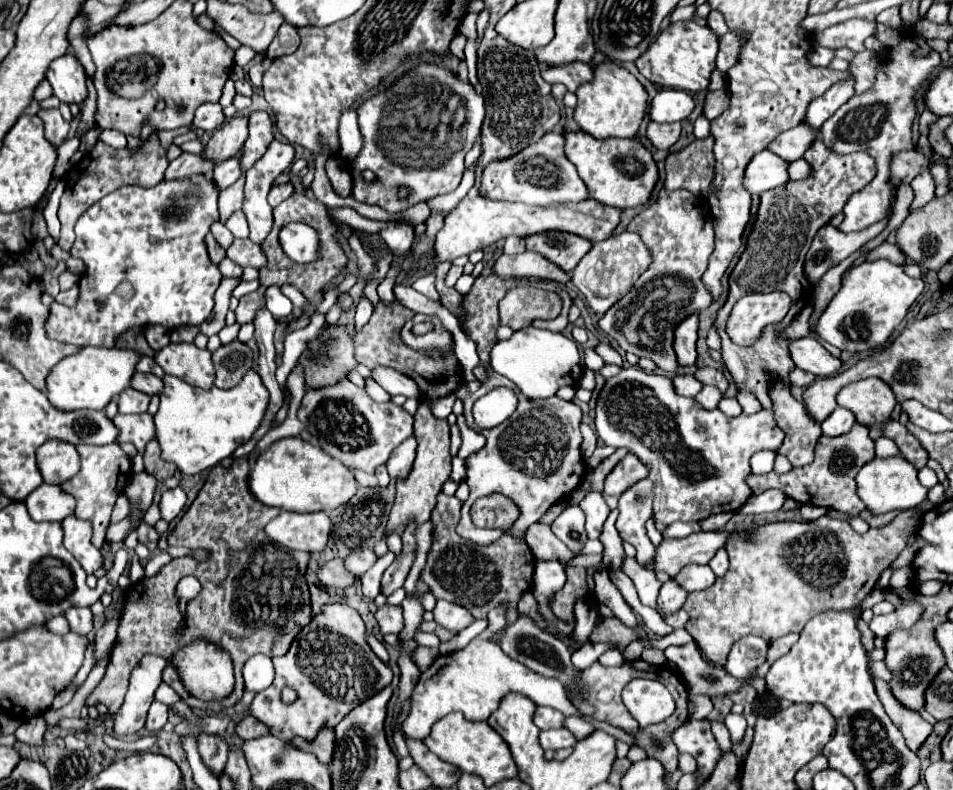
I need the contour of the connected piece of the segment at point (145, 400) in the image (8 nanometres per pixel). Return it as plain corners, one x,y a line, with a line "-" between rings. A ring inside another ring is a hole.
128,387
126,391
122,391
116,399
118,403
118,413
124,413
124,415
136,415
136,413
142,413
148,409
148,403
150,403
150,397

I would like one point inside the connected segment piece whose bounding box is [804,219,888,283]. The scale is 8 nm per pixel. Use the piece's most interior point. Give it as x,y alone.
830,246

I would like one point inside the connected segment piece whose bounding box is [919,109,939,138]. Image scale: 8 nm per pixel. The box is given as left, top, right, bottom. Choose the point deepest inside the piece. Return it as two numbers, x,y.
927,117

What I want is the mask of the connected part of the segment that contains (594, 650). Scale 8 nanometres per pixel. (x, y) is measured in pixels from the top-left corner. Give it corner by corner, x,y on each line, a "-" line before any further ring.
588,643
586,647
573,652
571,661
575,667
584,670
598,660
598,657
608,649
606,643

